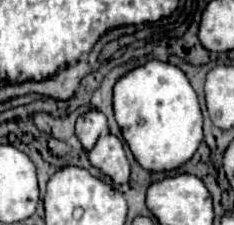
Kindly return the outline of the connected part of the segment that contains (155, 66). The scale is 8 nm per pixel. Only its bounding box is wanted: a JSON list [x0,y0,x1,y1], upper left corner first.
[114,61,202,173]

